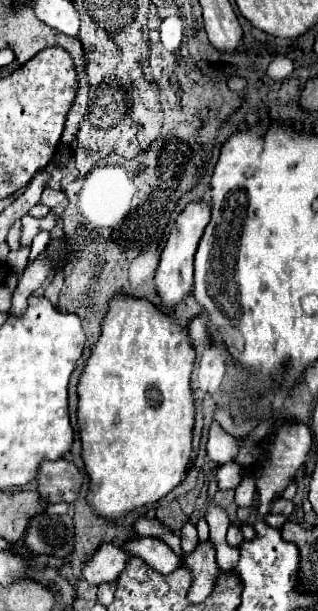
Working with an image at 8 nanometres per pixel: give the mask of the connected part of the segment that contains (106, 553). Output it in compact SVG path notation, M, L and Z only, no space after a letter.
M102 544L94 558L90 558L84 566L84 578L92 586L100 586L104 582L116 582L118 576L126 570L128 560L132 556L124 552L116 544Z

